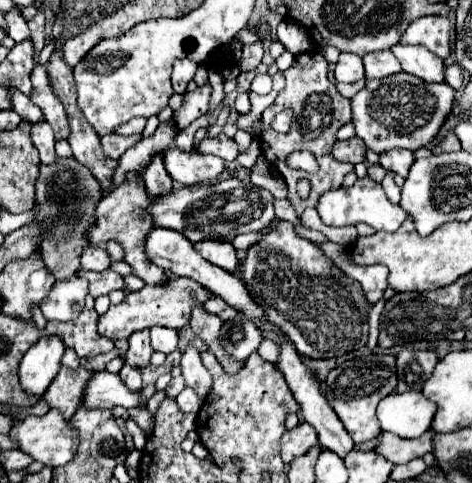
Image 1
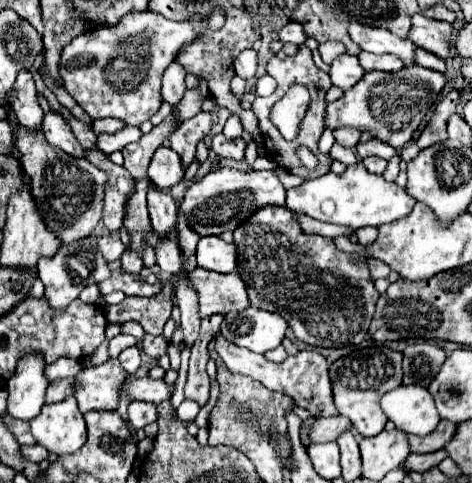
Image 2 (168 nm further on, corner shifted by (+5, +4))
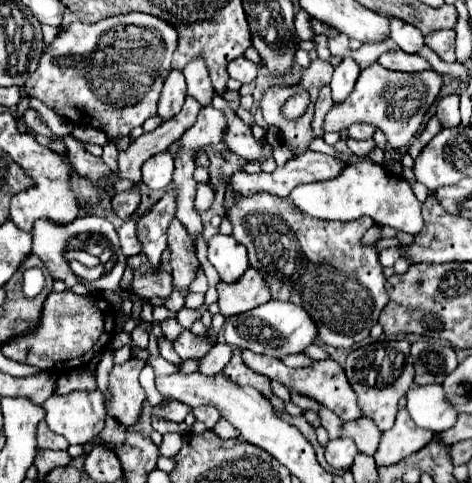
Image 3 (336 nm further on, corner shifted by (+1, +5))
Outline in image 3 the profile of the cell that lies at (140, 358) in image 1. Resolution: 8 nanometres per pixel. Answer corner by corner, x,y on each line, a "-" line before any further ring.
182,330
180,336
176,340
172,340
172,346
176,350
176,354
182,358
182,360
188,360
188,358
202,358
210,348
212,348
212,330
208,334
208,338
200,338
200,336
194,336
190,330

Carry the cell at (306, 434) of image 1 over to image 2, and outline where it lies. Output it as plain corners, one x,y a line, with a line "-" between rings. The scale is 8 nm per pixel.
342,415
328,417
328,419
316,419
316,423
310,429
310,439
312,439
312,443
336,441
346,431
352,431
352,423
350,423
350,419
346,419

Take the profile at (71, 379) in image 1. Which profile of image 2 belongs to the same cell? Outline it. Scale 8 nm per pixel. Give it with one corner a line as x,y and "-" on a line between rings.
108,359
102,365
88,367
76,377
76,399
82,413
116,411
120,403
120,387
130,377
118,359

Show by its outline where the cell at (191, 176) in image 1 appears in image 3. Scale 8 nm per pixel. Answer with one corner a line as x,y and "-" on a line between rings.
168,150
154,154
142,166
142,182
148,184
152,190
166,188
172,182
172,174
174,174
174,158

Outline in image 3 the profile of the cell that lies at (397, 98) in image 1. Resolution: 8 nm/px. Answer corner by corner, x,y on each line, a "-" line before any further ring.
372,64
360,72
360,78
352,94
344,102
340,102
340,106
334,104
330,108
324,120
324,132
342,132
350,128
354,122
368,122
386,134
388,144
394,150
400,150
408,146
416,136
424,120
424,114
434,104
440,88
442,88
442,76
436,70
404,74

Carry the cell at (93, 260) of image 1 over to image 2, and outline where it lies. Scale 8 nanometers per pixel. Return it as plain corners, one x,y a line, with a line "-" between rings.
112,231
112,233
104,235
104,237
98,241
98,249
100,249
100,253
102,253
108,261
120,259
122,253
126,251
126,245
124,245
122,239
120,239
120,231

